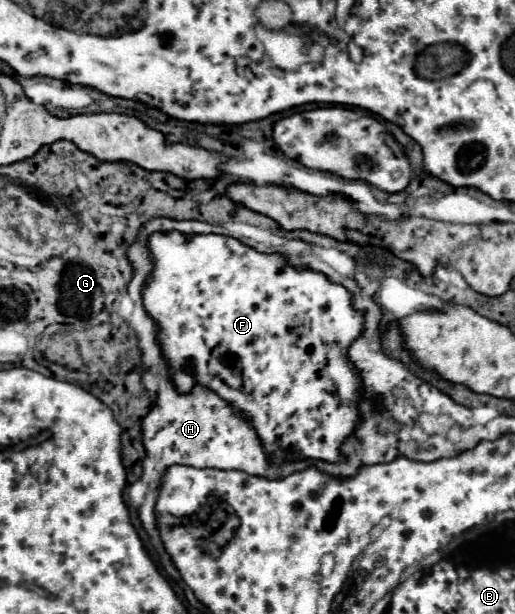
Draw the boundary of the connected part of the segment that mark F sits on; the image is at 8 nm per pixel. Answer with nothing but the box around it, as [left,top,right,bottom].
[142,231,362,463]

